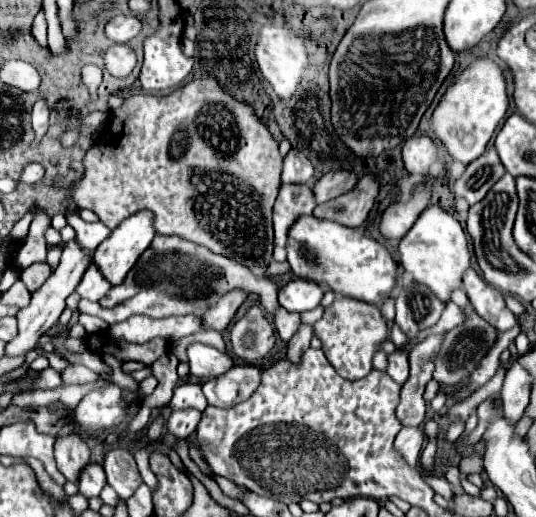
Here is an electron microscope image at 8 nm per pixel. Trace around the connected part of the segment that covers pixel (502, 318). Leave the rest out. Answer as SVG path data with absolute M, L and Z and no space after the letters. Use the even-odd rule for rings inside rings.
M470 269L464 275L464 289L466 295L474 307L474 311L484 319L494 325L496 331L508 331L512 329L518 319L510 313L510 309L504 303L504 297L500 291L490 287L474 269Z

